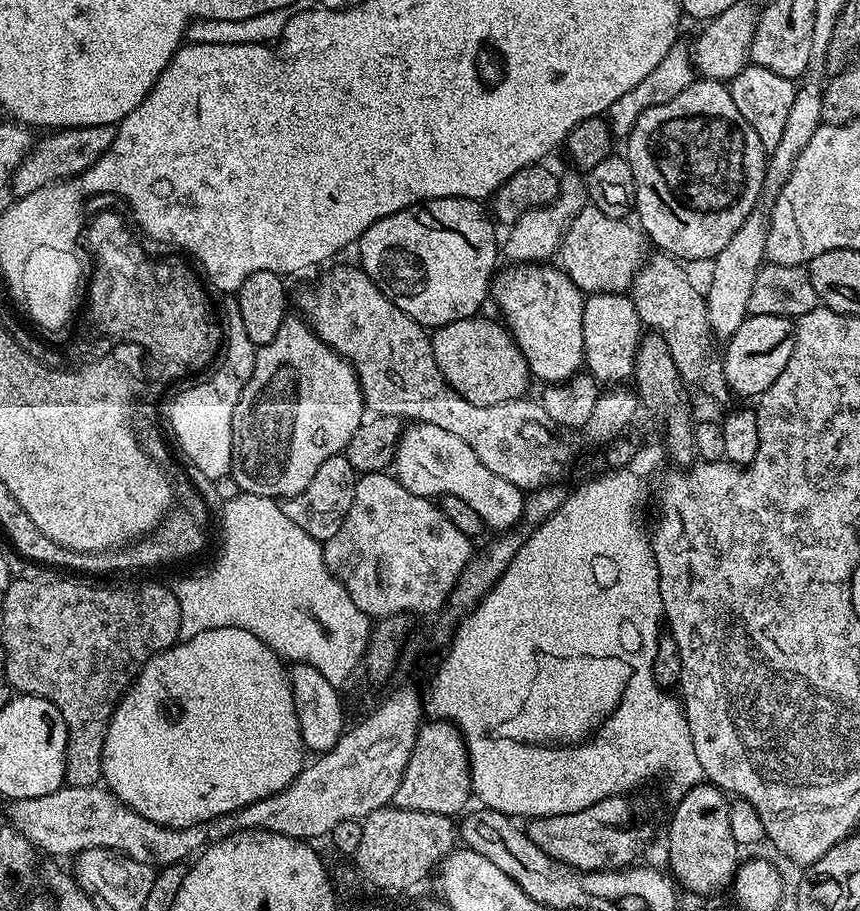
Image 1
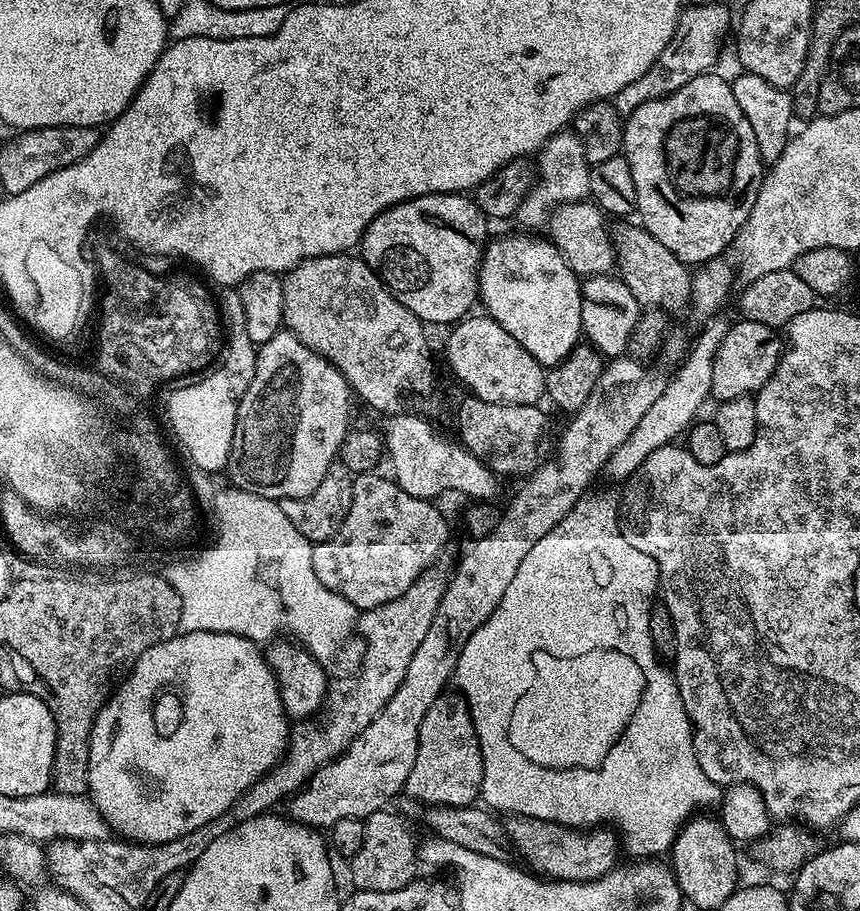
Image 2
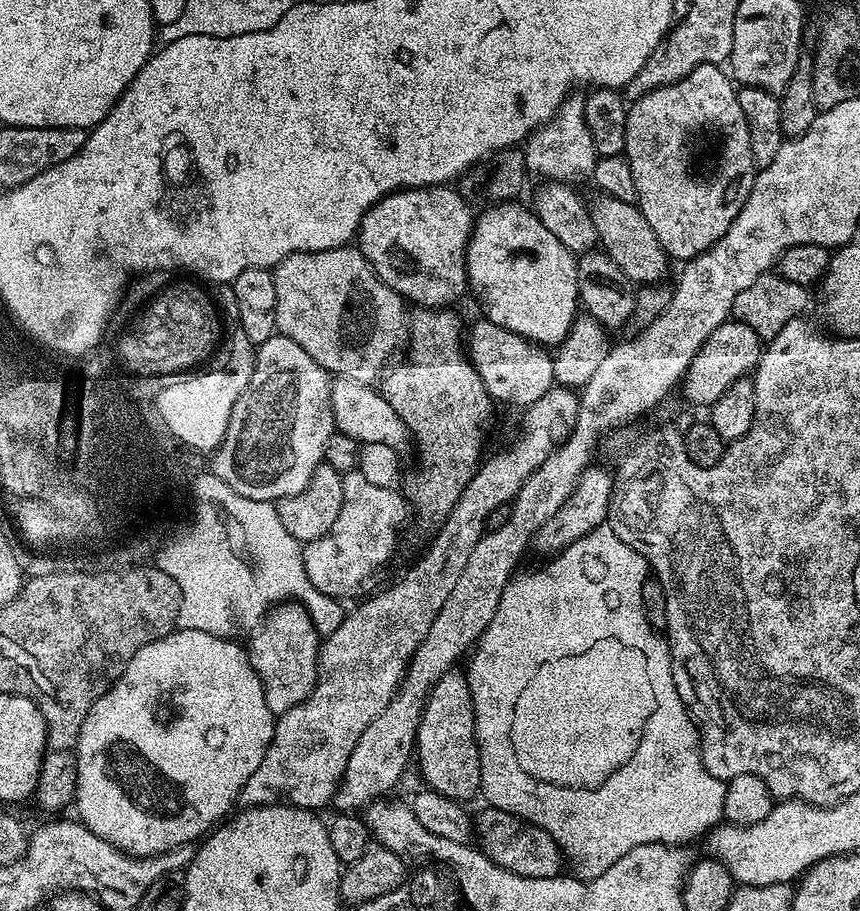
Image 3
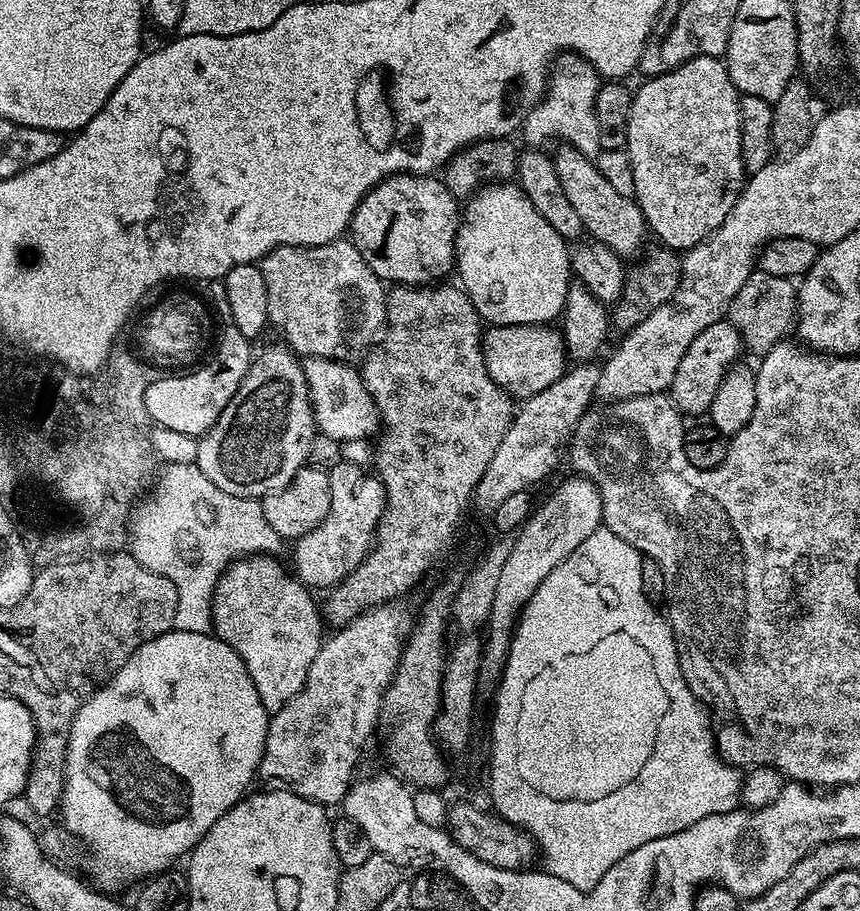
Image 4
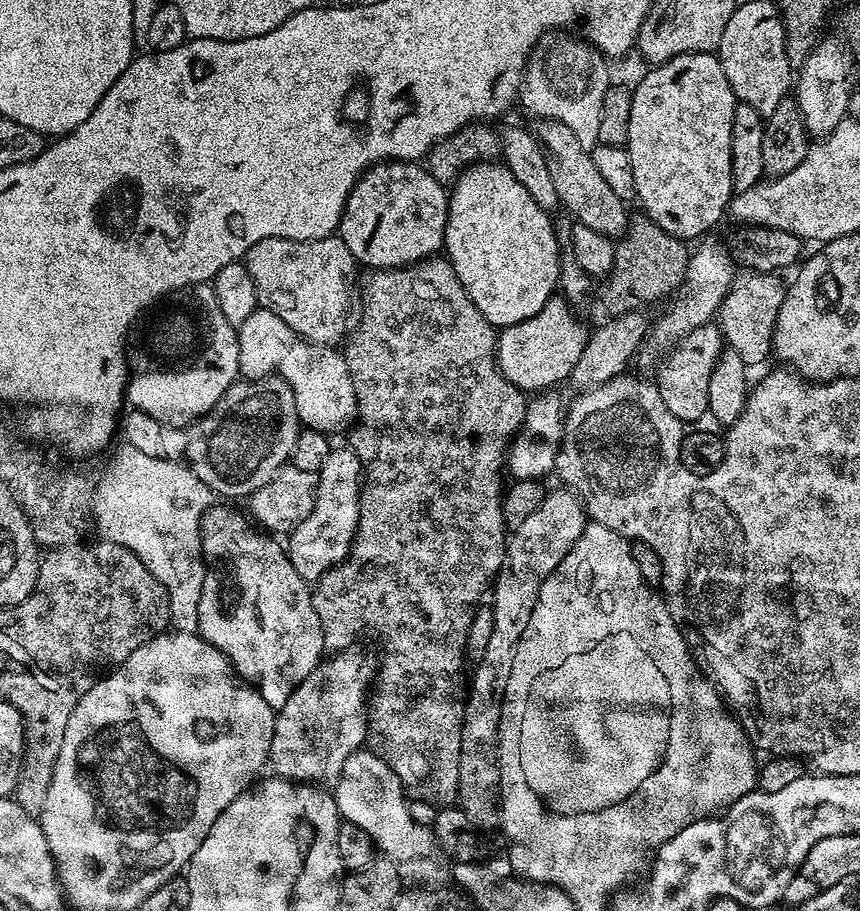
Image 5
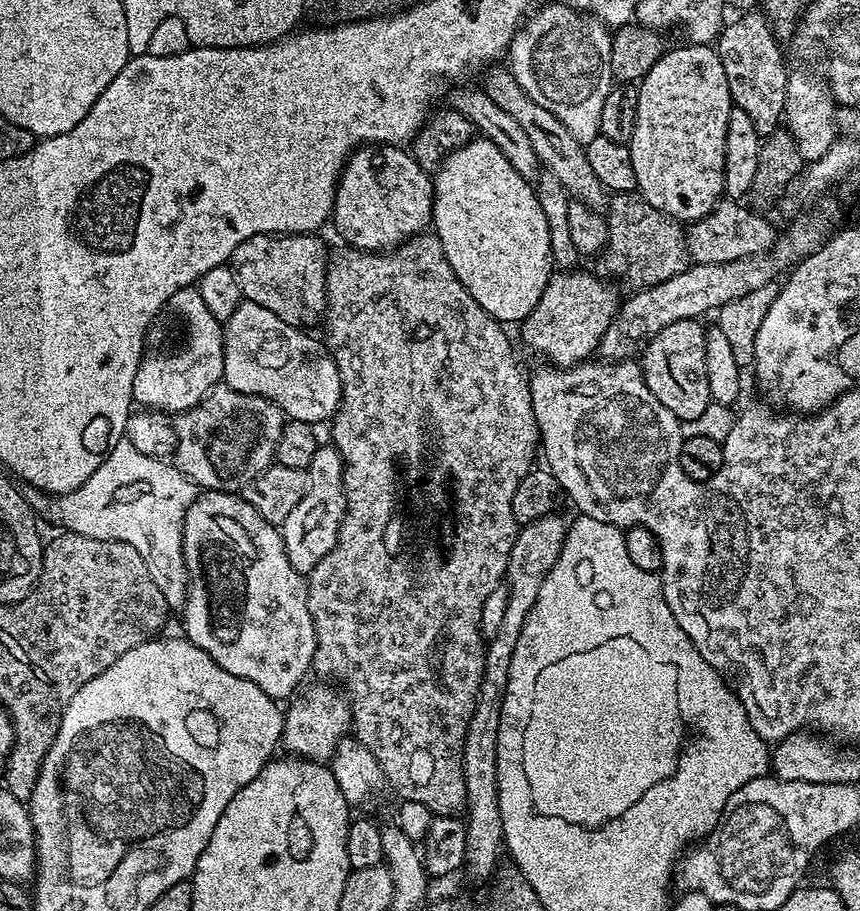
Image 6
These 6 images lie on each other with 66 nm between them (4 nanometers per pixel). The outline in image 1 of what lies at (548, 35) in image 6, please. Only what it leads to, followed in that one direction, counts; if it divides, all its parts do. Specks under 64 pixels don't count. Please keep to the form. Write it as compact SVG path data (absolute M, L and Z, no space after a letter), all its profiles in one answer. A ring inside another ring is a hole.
M575 171L561 175L560 193L555 200L546 206L526 210L522 218L518 218L507 229L508 237L502 240L502 256L508 262L531 264L533 262L548 262L559 253L560 243L570 226L570 222L586 207L586 184Z

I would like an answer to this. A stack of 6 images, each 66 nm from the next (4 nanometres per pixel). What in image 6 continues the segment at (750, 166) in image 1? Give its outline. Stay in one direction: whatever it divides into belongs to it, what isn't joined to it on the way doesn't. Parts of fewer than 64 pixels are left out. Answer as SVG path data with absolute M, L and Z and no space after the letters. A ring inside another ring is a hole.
M685 43L685 48L669 47L654 66L639 81L637 91L637 116L634 122L633 138L627 143L630 150L630 158L634 158L634 174L638 177L636 187L639 195L650 202L658 210L662 210L667 216L681 222L701 220L706 214L713 212L717 204L721 203L724 196L724 159L726 158L726 122L730 122L730 110L734 107L730 98L730 86L726 86L726 70L722 70L722 62L718 58L715 47L707 44Z

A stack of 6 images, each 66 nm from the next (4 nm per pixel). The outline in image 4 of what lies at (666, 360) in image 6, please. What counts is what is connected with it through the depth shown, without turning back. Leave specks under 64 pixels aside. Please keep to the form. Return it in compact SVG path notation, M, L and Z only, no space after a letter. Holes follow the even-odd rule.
M727 318L714 322L714 326L706 326L706 330L702 330L702 334L690 342L686 354L682 354L682 362L678 362L678 370L672 379L670 399L676 405L676 411L685 417L703 417L710 402L714 402L714 394L718 394L722 378L741 359L740 352L742 353L740 335Z

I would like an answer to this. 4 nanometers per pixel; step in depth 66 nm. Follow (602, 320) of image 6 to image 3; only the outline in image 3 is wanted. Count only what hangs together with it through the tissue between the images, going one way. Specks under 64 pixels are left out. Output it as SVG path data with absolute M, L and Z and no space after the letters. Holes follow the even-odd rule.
M483 318L477 320L477 324L466 332L466 355L474 370L478 370L478 378L482 378L493 401L517 404L520 410L538 402L538 398L556 384L553 353L545 345L522 338L494 322Z

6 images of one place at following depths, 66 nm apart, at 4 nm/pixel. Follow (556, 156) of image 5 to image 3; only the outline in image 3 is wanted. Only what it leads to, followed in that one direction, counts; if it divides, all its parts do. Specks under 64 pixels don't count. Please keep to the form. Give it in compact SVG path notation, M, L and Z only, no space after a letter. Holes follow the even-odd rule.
M597 195L596 201L591 201L590 211L599 247L626 274L626 278L636 286L656 286L668 272L670 257L664 251L662 242L658 242L658 234L650 230L650 222L646 222L639 207L630 202L622 202L613 196Z

